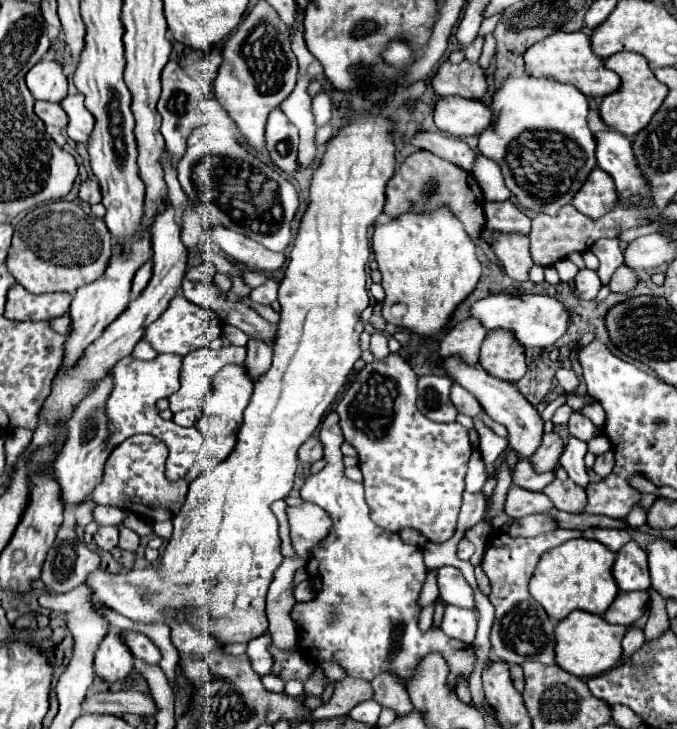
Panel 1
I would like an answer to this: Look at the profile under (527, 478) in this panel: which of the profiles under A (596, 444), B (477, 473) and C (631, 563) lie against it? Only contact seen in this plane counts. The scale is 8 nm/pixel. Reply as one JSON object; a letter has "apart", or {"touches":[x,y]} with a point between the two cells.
{"A":"apart","B":"apart","C":"apart"}

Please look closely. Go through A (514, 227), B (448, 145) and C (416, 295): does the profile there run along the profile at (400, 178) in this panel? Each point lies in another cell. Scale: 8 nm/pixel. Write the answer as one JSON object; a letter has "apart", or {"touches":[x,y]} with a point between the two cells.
{"A":{"touches":[483,214]},"B":{"touches":[444,159]},"C":{"touches":[433,210]}}

